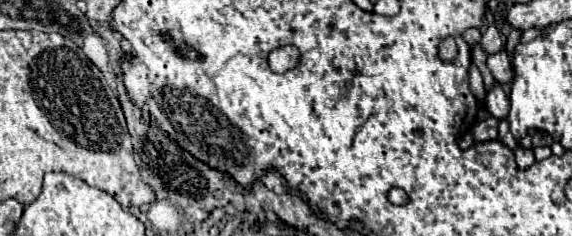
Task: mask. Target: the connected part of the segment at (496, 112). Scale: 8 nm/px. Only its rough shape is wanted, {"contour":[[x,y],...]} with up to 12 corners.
{"contour":[[496,86],[488,94],[488,112],[506,118],[510,110],[506,94]]}

